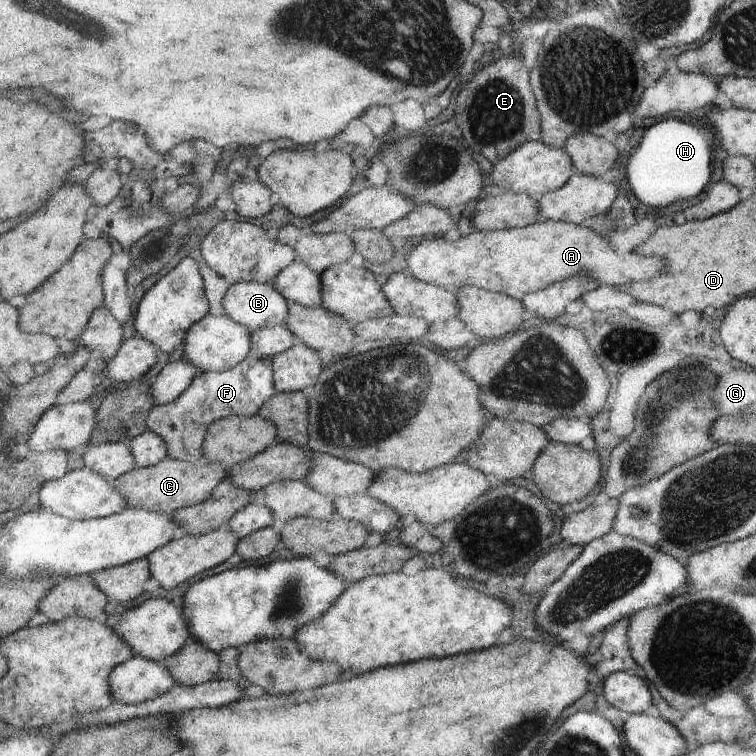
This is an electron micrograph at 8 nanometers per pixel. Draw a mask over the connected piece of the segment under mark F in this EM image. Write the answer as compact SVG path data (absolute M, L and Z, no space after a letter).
M247 357L231 370L199 373L175 402L151 410L146 424L147 430L164 438L168 446L168 456L172 459L206 462L203 444L209 425L233 414L245 417L259 415L261 407L277 396L277 393L273 367L267 366L262 358Z

